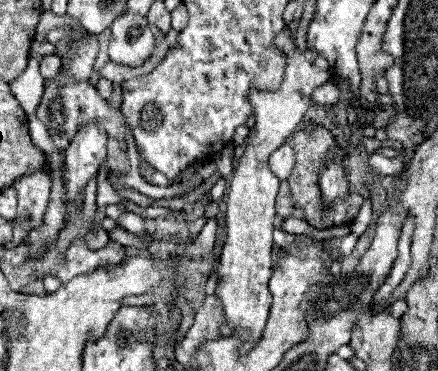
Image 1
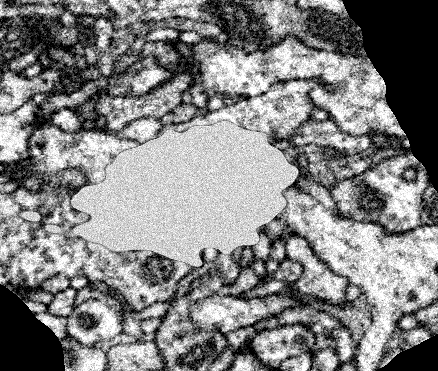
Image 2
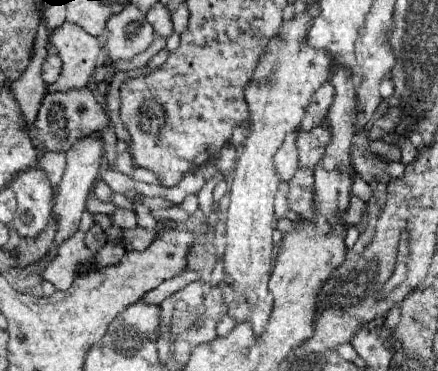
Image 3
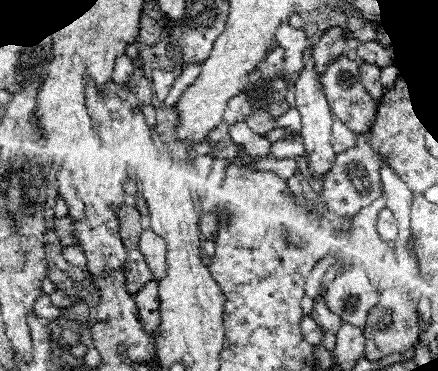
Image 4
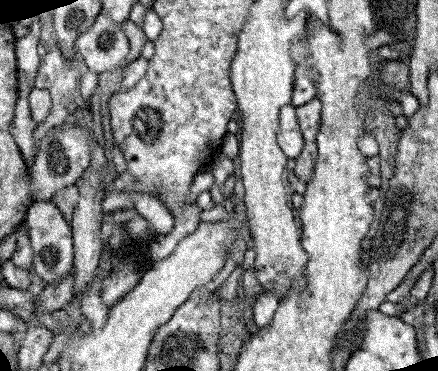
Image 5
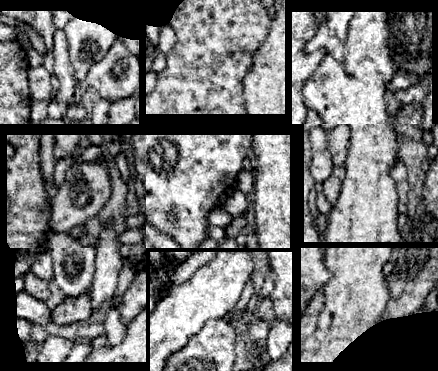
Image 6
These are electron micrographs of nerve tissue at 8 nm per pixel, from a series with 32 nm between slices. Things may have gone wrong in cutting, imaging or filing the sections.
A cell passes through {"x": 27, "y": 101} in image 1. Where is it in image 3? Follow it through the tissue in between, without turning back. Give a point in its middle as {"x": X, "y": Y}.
{"x": 29, "y": 91}

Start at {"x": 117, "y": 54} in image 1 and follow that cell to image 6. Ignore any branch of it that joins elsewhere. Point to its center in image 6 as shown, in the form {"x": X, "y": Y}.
{"x": 119, "y": 77}

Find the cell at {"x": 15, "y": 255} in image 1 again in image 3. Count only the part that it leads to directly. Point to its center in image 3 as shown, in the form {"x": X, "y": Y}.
{"x": 0, "y": 259}

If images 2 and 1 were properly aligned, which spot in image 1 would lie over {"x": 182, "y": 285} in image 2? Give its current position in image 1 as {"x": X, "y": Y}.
{"x": 127, "y": 133}

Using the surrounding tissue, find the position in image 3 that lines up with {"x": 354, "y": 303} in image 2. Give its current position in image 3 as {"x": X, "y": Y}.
{"x": 39, "y": 282}

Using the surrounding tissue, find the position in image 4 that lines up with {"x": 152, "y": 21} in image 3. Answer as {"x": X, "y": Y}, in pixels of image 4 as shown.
{"x": 334, "y": 316}

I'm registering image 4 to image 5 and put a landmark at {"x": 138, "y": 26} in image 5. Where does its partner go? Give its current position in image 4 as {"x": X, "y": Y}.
{"x": 323, "y": 326}

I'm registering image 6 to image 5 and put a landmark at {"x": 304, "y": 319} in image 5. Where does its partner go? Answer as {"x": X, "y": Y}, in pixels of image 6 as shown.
{"x": 322, "y": 339}

